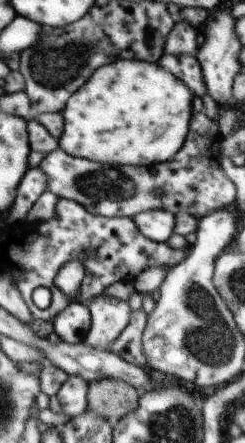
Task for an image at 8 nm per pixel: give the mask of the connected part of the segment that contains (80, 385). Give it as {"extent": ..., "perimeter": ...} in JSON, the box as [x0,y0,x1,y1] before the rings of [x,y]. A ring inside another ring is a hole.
{"extent":[57,375,89,417],"perimeter":[[[71,375],[57,392],[62,412],[75,417],[88,410],[87,392],[89,383],[83,377]]]}

